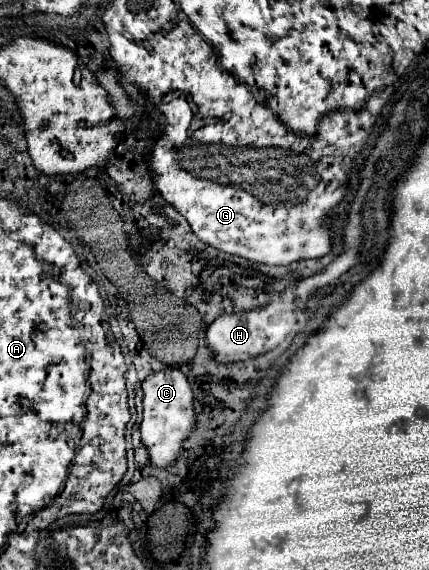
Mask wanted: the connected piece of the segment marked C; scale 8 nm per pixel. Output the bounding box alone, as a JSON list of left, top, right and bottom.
[140,368,194,468]

